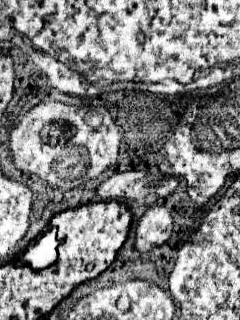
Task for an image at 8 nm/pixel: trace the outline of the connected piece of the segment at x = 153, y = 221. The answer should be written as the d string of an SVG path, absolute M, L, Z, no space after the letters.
M154 204L146 214L142 216L138 230L136 230L136 250L148 252L156 246L162 246L174 232L172 214L164 208Z

